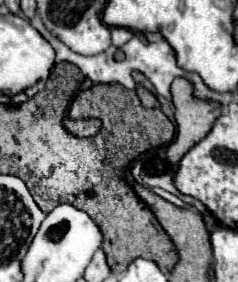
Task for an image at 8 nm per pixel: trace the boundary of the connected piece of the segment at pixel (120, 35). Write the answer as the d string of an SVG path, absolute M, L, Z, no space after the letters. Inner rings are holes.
M113 27L113 29L111 29L111 39L113 39L113 45L115 45L115 47L121 47L121 45L127 43L131 37L133 37L133 33L131 33L129 29L123 29L123 27Z

